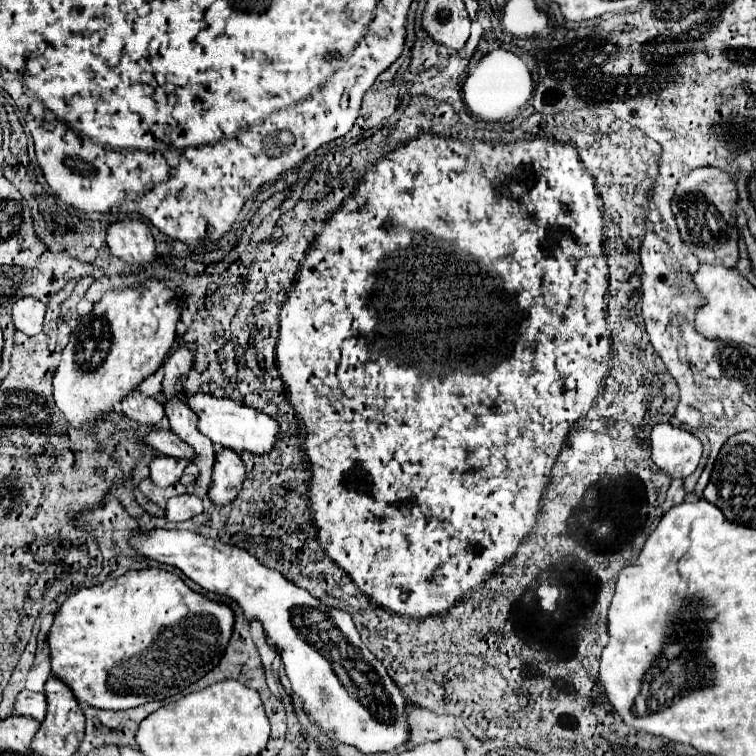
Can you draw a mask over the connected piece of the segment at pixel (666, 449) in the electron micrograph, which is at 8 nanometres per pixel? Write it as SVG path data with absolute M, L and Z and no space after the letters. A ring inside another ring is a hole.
M659 423L651 431L651 459L669 477L689 477L701 459L701 441L681 427Z

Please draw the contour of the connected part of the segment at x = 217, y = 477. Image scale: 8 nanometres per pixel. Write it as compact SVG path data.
M215 449L215 465L209 487L209 501L213 505L229 505L241 491L245 479L245 465L239 453L231 453L231 449Z

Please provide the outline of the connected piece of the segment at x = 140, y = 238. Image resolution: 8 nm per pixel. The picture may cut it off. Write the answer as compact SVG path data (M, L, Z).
M139 219L113 223L107 231L107 245L115 257L135 267L151 265L157 259L151 229Z

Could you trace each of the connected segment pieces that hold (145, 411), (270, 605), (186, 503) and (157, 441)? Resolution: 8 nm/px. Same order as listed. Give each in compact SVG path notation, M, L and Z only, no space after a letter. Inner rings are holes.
M139 391L123 397L121 407L123 407L123 415L127 415L131 421L135 421L139 425L157 425L165 415L163 407L157 399L145 397Z
M155 529L151 533L137 533L131 543L145 557L181 569L193 583L197 583L205 591L233 599L243 609L247 621L259 621L263 625L267 641L279 651L283 659L285 675L291 681L293 693L303 701L303 709L311 723L317 725L327 739L351 745L365 755L385 753L409 741L411 729L407 721L407 695L399 685L395 685L383 663L361 641L361 635L347 611L325 605L307 589L301 589L295 583L287 581L279 571L263 567L245 549L225 545L217 539L207 539L191 531Z
M179 495L179 497L171 497L167 501L167 511L165 517L169 521L187 521L195 515L203 513L203 501L195 495Z
M151 431L145 437L145 441L151 447L155 447L161 455L177 457L177 459L187 459L187 461L195 459L195 449L191 449L191 445L187 445L185 441L175 437L175 433L171 433L171 431Z

